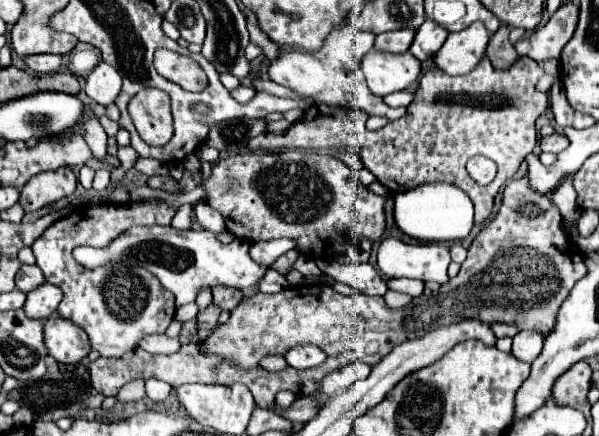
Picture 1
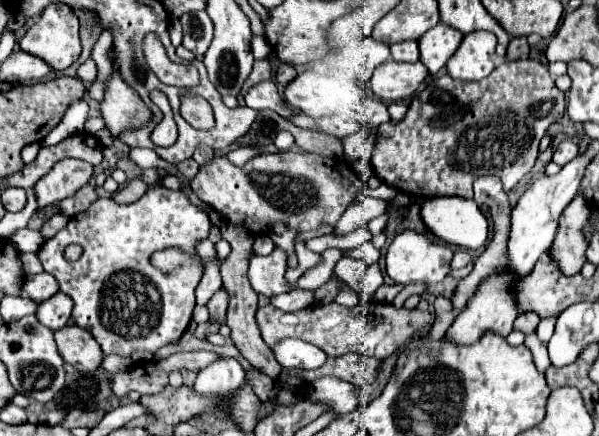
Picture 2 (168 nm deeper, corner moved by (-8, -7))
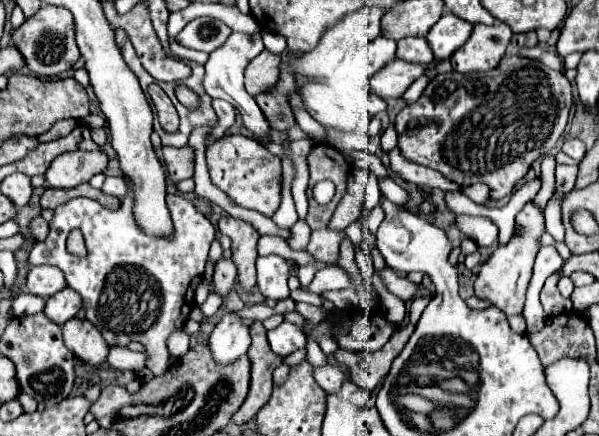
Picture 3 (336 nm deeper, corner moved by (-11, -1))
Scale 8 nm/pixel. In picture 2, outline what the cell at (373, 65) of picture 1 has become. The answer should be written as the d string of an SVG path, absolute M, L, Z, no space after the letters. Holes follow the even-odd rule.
M386 61L374 71L372 93L386 103L398 103L412 97L420 87L420 83L426 79L426 75L428 71L420 61L418 63Z

